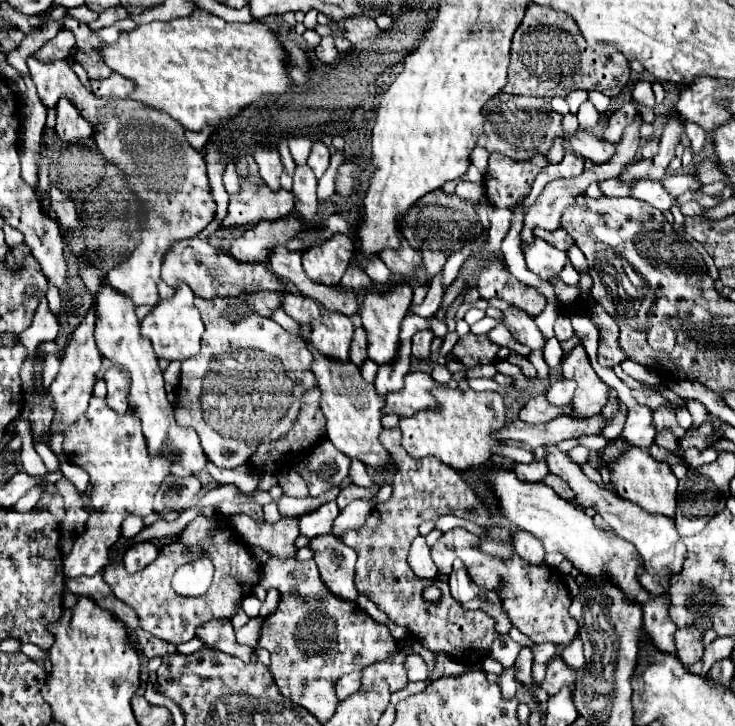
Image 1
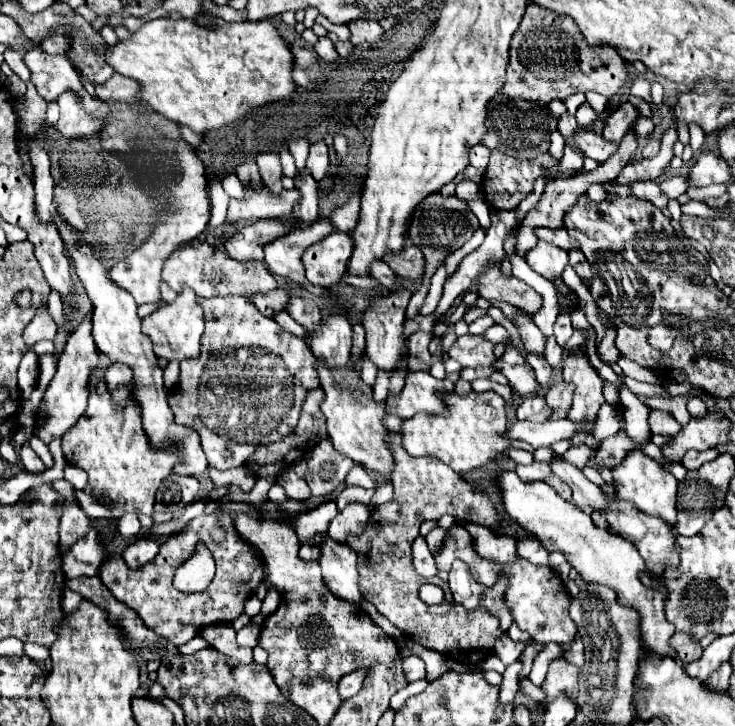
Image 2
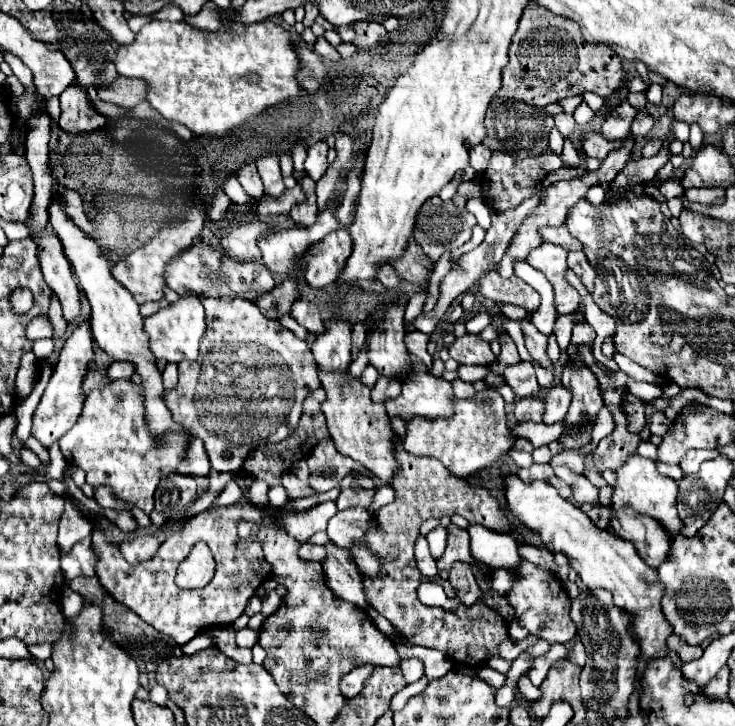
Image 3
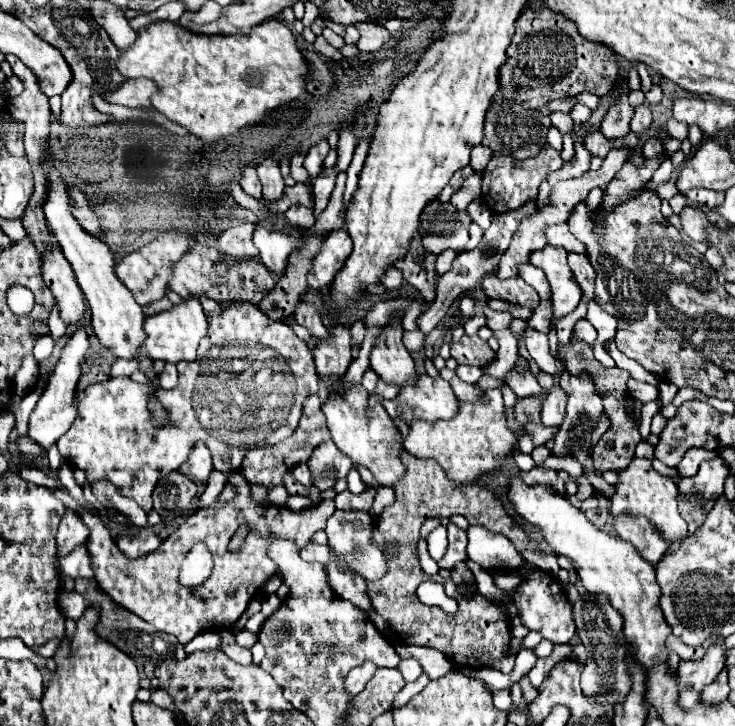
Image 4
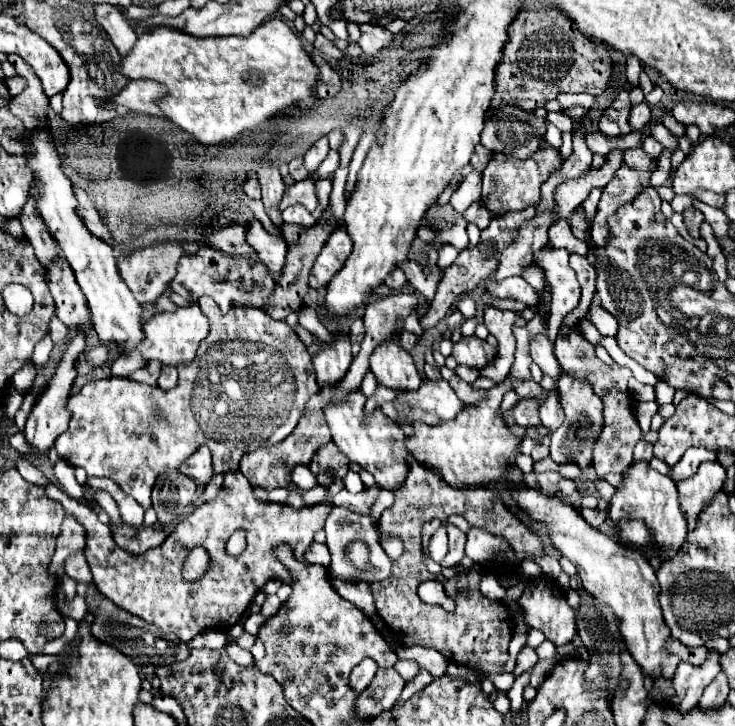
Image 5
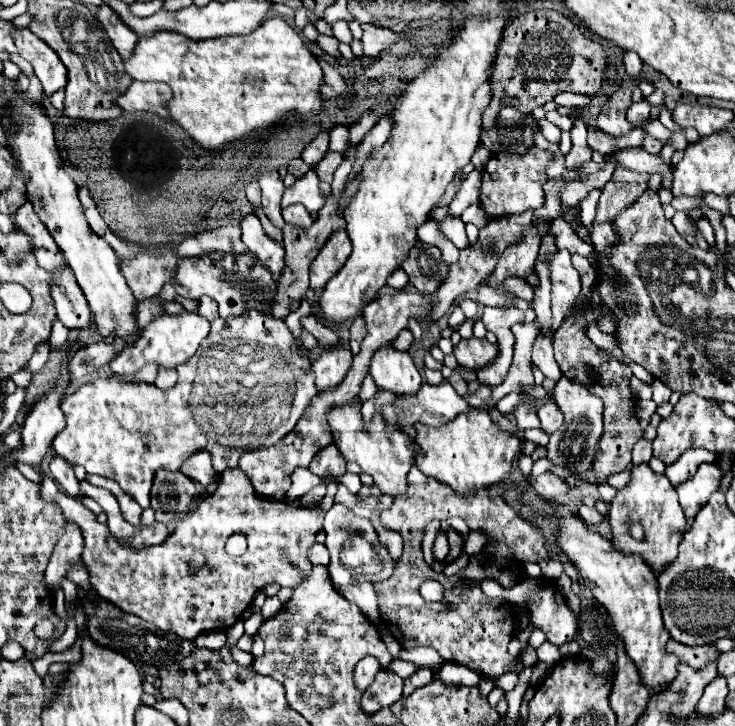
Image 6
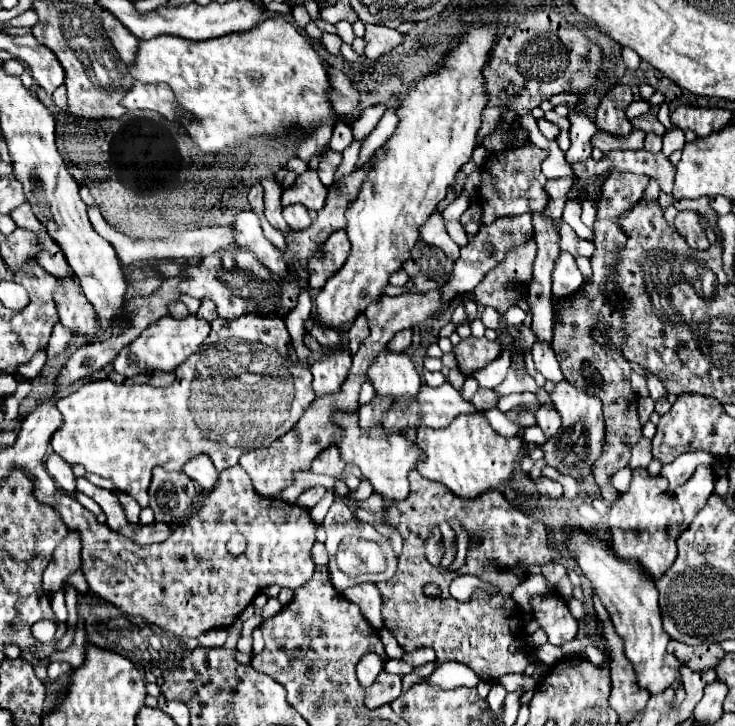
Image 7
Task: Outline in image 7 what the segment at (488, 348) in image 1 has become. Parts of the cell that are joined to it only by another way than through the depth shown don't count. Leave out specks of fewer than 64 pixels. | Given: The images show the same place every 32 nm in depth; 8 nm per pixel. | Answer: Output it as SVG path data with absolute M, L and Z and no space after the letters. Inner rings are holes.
M466 338L460 340L458 346L454 346L458 370L466 376L474 374L476 370L486 368L492 360L496 360L502 352L502 346L498 340L488 340L488 338Z

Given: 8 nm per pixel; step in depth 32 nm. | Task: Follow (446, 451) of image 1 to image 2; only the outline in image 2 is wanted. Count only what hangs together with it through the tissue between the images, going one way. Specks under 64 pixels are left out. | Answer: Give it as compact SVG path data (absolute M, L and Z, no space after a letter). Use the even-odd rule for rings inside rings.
M472 392L468 396L448 394L448 414L428 416L416 414L410 420L402 422L402 444L404 450L412 456L432 456L450 466L456 474L464 476L478 466L486 466L496 460L510 448L510 438L506 436L506 412L504 400L500 394L488 392Z

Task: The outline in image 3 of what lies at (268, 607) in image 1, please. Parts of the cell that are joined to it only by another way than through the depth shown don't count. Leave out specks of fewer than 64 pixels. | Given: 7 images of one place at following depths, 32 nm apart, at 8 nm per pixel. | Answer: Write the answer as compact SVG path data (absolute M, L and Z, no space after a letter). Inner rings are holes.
M276 592L266 594L264 600L262 600L262 614L264 614L264 616L270 616L270 614L280 606L280 602L282 602L282 598L280 598Z

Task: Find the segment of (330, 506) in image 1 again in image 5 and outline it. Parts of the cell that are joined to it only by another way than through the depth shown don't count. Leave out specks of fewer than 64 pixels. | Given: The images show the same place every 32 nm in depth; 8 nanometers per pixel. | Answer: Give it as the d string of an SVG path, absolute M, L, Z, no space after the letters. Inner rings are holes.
M230 470L224 472L224 484L212 502L206 502L194 508L190 514L182 516L182 520L176 522L176 528L168 534L168 540L164 540L164 544L136 556L128 550L122 550L114 542L108 524L102 524L86 504L76 502L52 482L44 486L44 492L48 498L62 502L66 514L76 518L84 526L84 556L98 592L126 612L140 616L166 634L176 634L184 642L190 642L196 634L204 630L234 626L252 604L256 592L260 592L266 582L278 580L292 586L294 574L276 558L276 546L286 544L292 548L296 560L304 560L304 552L314 542L314 534L324 528L324 516L328 516L330 512L330 506L326 502L316 506L292 508L288 504L256 500L248 478L240 470ZM236 530L244 530L248 534L248 546L244 554L228 556L226 542ZM196 546L208 550L210 566L204 576L188 582L184 580L182 570L190 550L194 550Z

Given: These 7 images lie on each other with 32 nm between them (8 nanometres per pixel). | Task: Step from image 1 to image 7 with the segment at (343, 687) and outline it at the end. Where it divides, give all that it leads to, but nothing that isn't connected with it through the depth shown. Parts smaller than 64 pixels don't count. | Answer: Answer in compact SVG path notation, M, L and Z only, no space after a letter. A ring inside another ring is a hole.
M376 652L366 654L366 656L360 660L358 668L356 668L356 676L358 676L360 684L370 686L370 684L376 680L378 672L382 670L382 666L384 666L384 660L382 660L380 654L376 654Z

